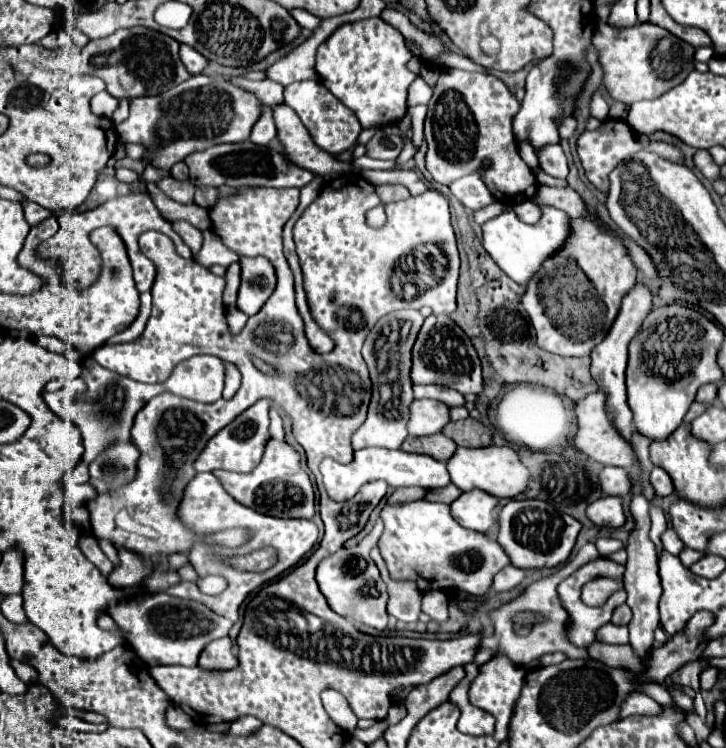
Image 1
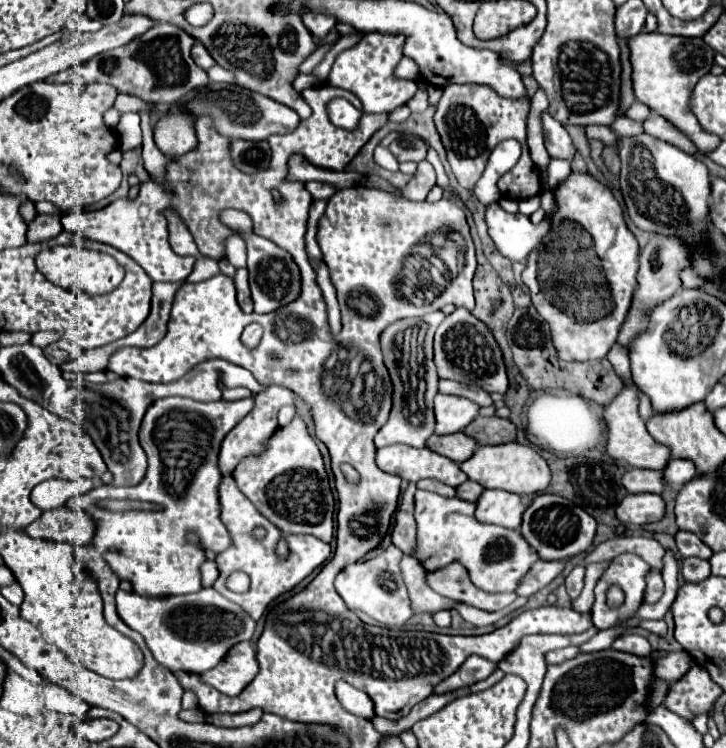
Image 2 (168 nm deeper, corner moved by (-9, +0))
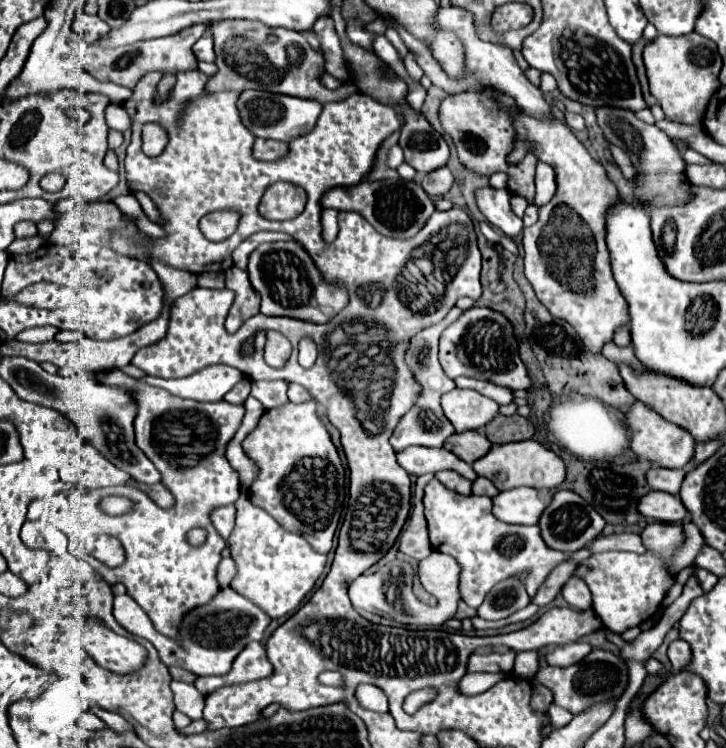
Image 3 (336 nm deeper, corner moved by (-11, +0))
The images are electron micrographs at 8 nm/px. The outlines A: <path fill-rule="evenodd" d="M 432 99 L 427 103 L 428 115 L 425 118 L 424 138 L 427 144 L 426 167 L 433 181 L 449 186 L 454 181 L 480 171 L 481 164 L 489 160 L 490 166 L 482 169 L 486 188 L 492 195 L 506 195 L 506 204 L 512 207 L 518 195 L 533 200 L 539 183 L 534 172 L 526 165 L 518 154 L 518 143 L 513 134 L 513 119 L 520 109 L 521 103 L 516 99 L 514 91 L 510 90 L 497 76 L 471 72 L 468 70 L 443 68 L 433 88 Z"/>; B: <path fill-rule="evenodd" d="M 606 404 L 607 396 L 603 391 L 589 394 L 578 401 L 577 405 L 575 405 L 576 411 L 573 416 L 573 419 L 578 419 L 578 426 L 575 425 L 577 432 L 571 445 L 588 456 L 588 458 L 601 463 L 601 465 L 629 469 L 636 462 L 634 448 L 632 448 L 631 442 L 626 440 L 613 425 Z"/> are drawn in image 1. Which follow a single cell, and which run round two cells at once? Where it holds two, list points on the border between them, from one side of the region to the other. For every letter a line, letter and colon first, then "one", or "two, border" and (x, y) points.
A: one
B: one

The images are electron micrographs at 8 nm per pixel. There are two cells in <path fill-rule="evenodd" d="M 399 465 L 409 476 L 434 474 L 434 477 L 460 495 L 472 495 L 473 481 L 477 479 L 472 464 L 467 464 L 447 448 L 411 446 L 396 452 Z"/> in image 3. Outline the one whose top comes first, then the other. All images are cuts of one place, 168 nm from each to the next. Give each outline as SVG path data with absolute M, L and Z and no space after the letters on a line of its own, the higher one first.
M411 446L407 450L396 452L399 465L409 476L437 474L439 471L452 470L464 478L475 481L477 475L472 464L467 464L447 448Z
M443 470L434 474L434 477L447 486L447 488L452 489L452 491L460 493L460 495L468 496L472 495L473 483L469 479L464 478L456 471Z

